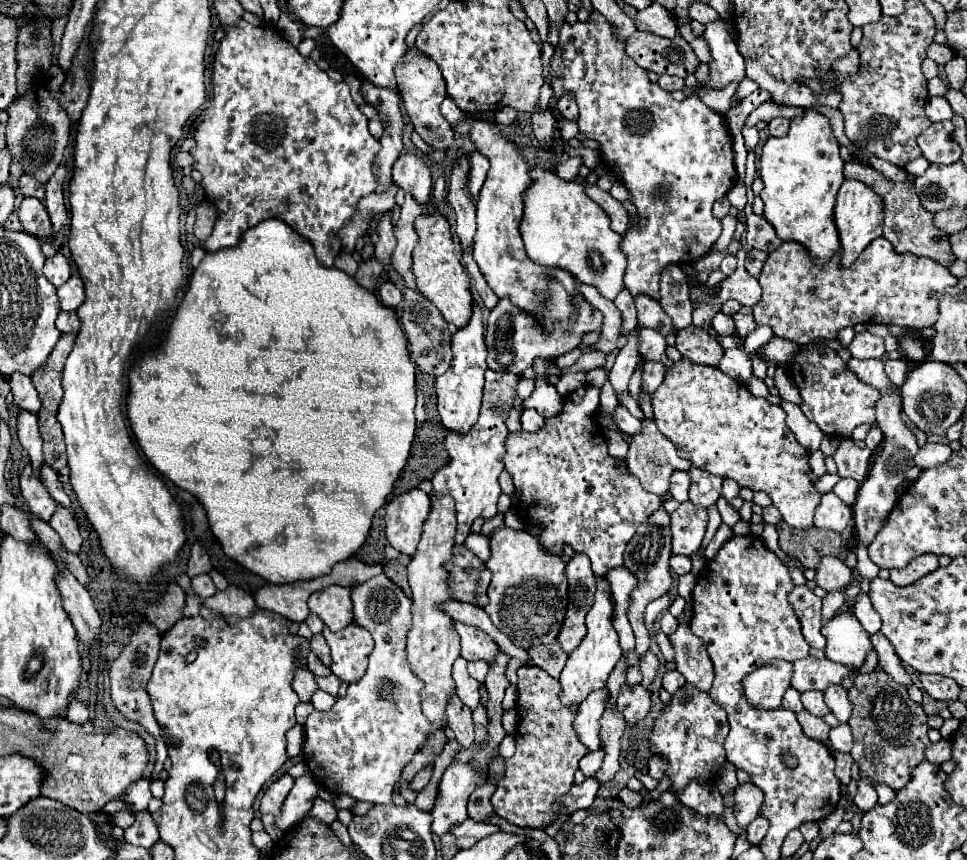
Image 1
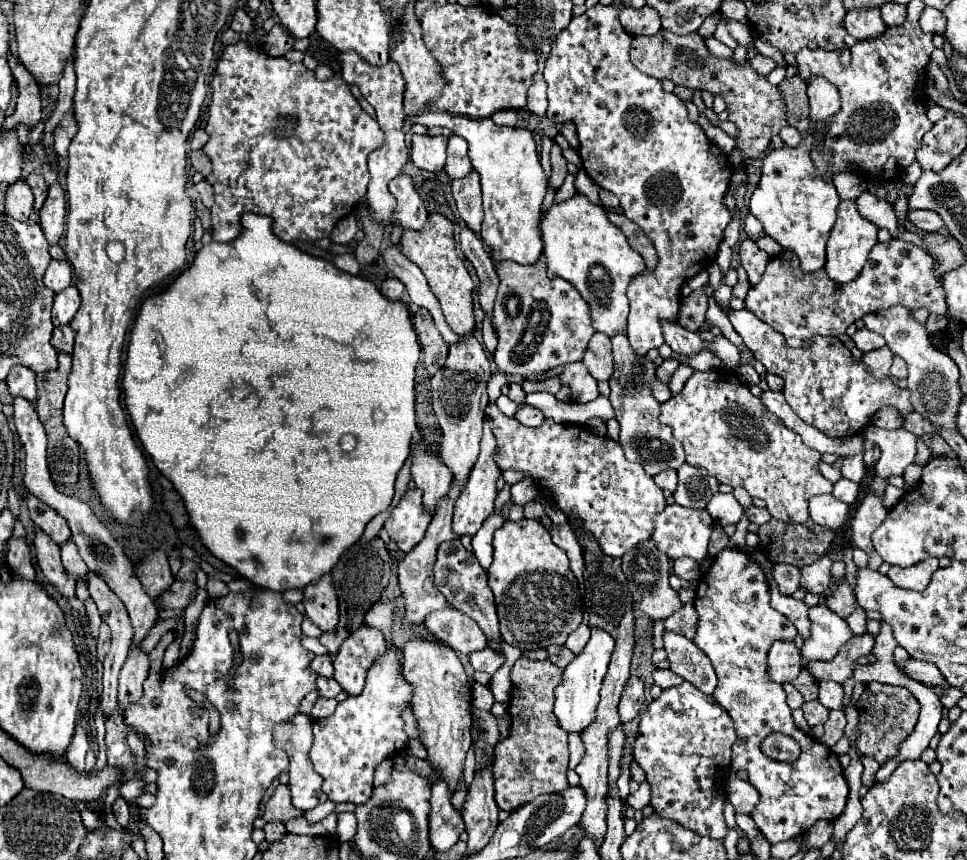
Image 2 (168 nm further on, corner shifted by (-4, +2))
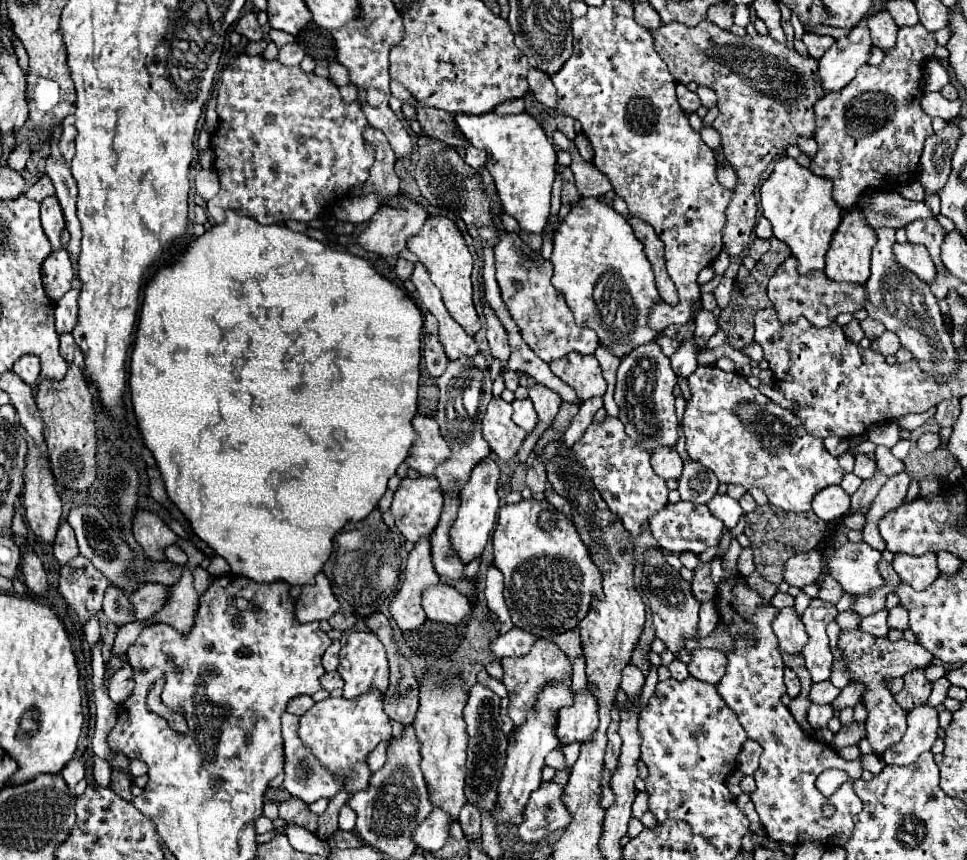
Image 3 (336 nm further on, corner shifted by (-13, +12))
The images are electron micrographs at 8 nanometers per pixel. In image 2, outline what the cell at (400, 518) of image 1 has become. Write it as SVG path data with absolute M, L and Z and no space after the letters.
M419 488L407 490L383 526L403 552L411 552L411 548L421 542L421 536L425 536L425 528L431 522L429 514L423 510L421 496L423 492Z

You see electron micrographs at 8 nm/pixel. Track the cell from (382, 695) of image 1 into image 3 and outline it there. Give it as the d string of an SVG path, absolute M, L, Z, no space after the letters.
M376 690L362 694L360 698L326 698L316 702L304 716L300 716L300 738L312 748L318 760L332 772L350 772L344 790L354 794L368 786L370 770L366 764L368 754L384 740L392 738L392 726L388 714L382 710L384 696Z

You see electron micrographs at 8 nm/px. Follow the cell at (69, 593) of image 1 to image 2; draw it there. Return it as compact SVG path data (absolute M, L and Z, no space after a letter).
M37 530L35 536L35 556L37 556L37 564L43 570L45 578L69 600L75 600L75 590L77 590L77 582L63 570L61 564L61 554L59 554L59 546L53 544L53 540L43 532Z

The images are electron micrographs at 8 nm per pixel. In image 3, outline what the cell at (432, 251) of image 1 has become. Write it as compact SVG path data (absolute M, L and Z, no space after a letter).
M432 216L424 222L418 234L408 238L408 248L420 258L422 264L426 264L430 280L442 292L442 300L450 316L466 330L466 334L474 336L480 330L480 318L472 304L472 284L470 284L472 254L468 252L466 242L456 224L446 216Z

